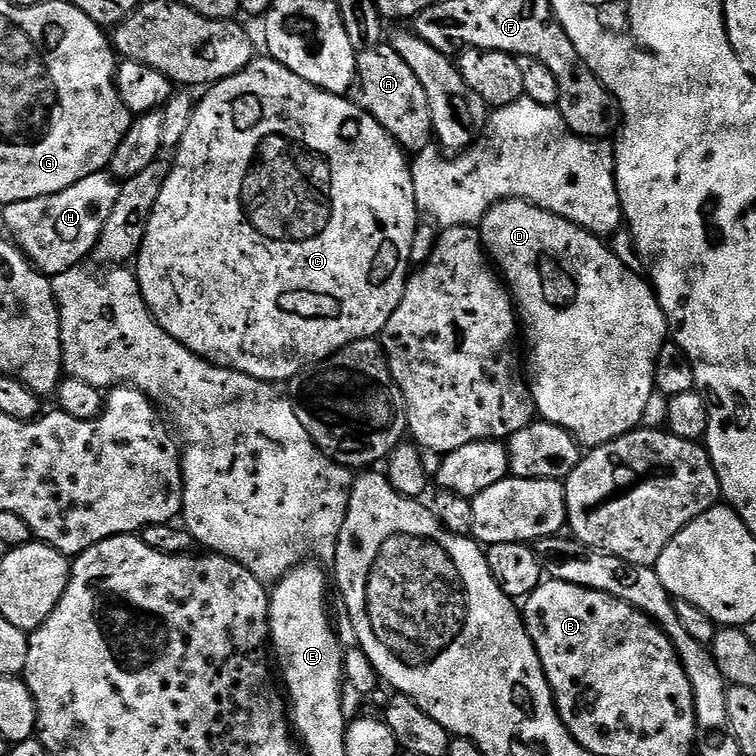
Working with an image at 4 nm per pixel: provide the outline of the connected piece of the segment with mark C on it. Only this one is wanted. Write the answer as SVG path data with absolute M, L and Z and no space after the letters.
M253 59L252 63L247 64L241 72L225 80L219 80L205 91L208 93L204 97L202 95L199 97L194 110L194 118L190 118L190 126L186 129L186 134L182 134L180 147L174 152L170 174L158 194L158 202L154 202L154 210L148 219L144 241L140 251L134 257L134 271L146 306L152 311L152 317L158 322L158 326L162 326L162 330L166 330L166 334L170 334L170 338L182 342L182 346L190 349L195 356L200 356L218 368L228 368L232 372L241 372L250 378L258 378L259 380L287 382L296 377L304 368L309 368L312 364L325 360L327 356L333 356L338 350L342 350L348 344L353 344L355 340L370 340L379 337L386 322L390 322L390 314L394 314L394 310L398 310L398 302L402 302L404 286L410 275L411 243L418 227L418 219L416 220L418 209L414 198L414 178L412 177L412 165L409 157L398 141L365 108L361 108L359 103L353 101L351 104L347 95L335 96L318 86L310 86L310 82L306 82L306 78L298 78L298 74L294 74L287 66L279 64L274 59L263 59Z

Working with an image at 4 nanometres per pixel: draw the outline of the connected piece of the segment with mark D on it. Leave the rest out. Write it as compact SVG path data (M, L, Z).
M503 200L501 204L496 204L480 221L478 231L480 241L484 243L485 253L498 269L499 275L514 301L518 320L522 325L523 339L524 336L528 339L526 379L532 390L532 403L536 406L539 419L548 420L554 426L562 426L580 445L588 450L616 440L618 437L641 427L646 414L646 402L650 402L656 387L654 382L656 359L670 336L668 319L664 317L664 311L661 310L658 298L652 291L651 283L641 273L631 272L629 268L622 266L622 262L618 262L611 247L601 237L592 235L554 213L536 208L533 204L527 204L525 200Z

